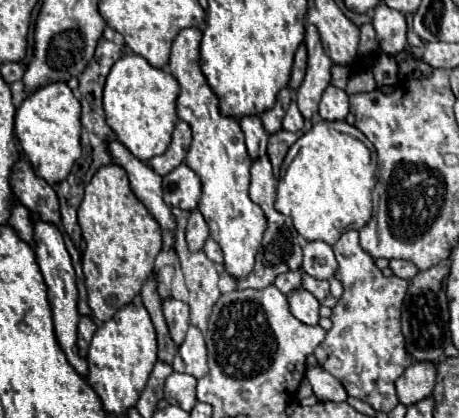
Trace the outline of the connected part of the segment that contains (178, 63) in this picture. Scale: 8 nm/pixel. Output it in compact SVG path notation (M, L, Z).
M188 27L176 35L172 45L168 67L180 85L176 113L178 119L186 121L192 129L192 143L188 149L186 165L202 181L198 210L210 227L210 237L222 247L226 267L224 271L234 279L244 279L254 269L254 257L266 231L266 217L264 211L248 197L252 161L244 145L242 129L236 119L220 115L218 97L212 93L206 77L200 71L200 39L202 31L198 27Z

